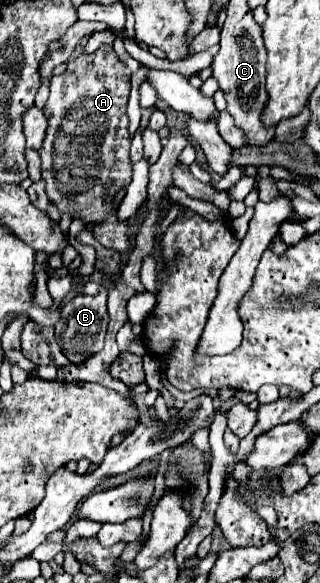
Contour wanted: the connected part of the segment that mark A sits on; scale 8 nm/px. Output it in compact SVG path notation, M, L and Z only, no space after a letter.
M101 46L97 52L93 54L81 54L77 60L69 60L67 62L67 68L63 74L59 76L53 76L51 78L51 94L49 94L49 100L43 108L45 116L47 116L47 134L45 134L45 140L43 140L43 146L39 150L39 158L41 158L41 176L45 180L45 192L47 192L47 198L49 202L53 202L57 206L57 210L61 214L69 214L71 218L81 218L83 224L93 224L93 222L99 222L95 226L95 238L105 246L105 248L115 248L119 252L127 252L131 250L131 244L129 244L129 226L127 222L119 222L117 220L117 214L113 212L113 198L115 194L121 190L121 188L127 188L129 182L131 182L131 162L129 162L129 146L131 146L131 140L129 140L129 118L127 118L127 98L129 98L129 80L131 80L131 72L127 70L127 66L123 66L123 62L119 62L119 56L115 54L113 46Z

